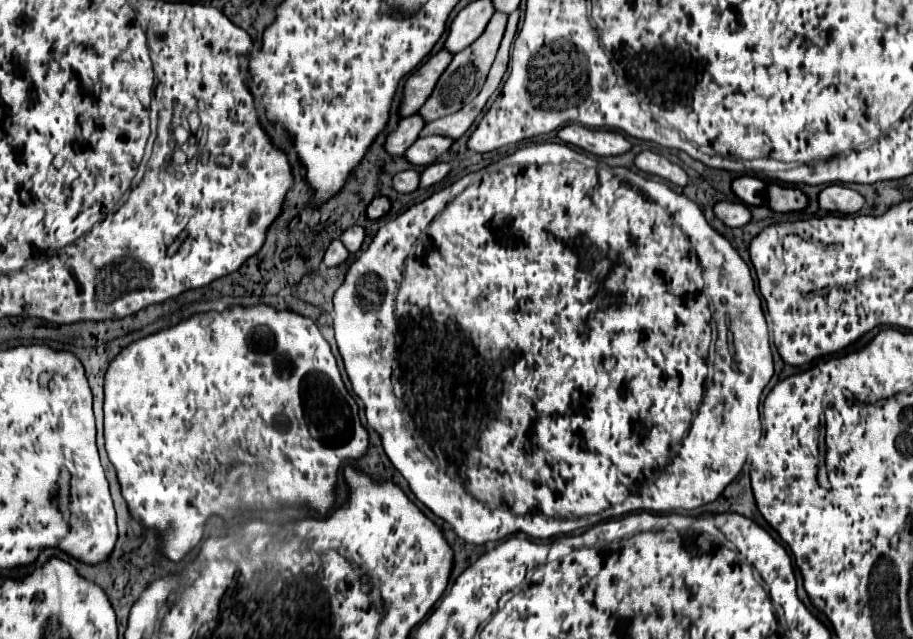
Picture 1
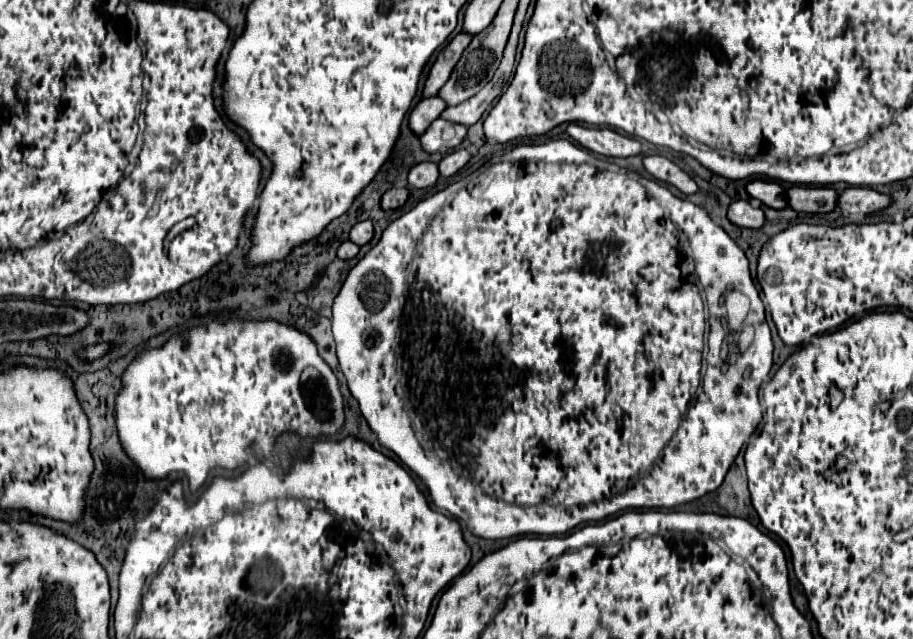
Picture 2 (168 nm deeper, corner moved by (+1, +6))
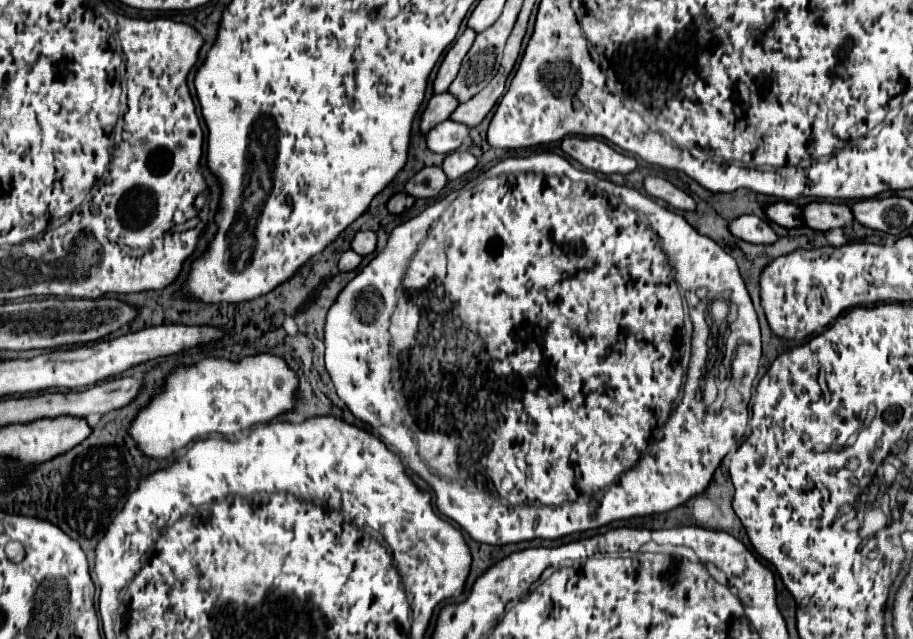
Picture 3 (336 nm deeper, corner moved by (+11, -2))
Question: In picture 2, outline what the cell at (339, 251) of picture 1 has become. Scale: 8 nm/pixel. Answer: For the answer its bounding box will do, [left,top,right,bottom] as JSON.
[337,240,359,260]

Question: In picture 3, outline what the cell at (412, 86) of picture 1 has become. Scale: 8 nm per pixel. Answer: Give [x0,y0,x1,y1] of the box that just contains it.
[433,28,477,94]

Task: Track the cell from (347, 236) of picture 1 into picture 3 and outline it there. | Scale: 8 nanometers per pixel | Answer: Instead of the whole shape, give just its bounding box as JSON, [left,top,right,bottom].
[351,232,377,256]

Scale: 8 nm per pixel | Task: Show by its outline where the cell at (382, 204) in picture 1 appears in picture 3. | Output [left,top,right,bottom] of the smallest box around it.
[387,192,415,214]

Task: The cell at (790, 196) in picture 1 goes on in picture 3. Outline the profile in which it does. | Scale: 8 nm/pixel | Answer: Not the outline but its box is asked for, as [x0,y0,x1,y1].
[803,202,853,232]

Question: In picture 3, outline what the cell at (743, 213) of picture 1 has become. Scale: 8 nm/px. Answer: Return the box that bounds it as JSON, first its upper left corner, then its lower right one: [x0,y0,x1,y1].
[729,216,777,244]

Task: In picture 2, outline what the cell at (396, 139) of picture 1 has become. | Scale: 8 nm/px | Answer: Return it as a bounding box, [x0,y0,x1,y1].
[409,96,445,136]

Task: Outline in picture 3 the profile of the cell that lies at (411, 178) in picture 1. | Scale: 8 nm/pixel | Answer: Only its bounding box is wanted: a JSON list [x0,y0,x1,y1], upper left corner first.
[405,166,447,198]

